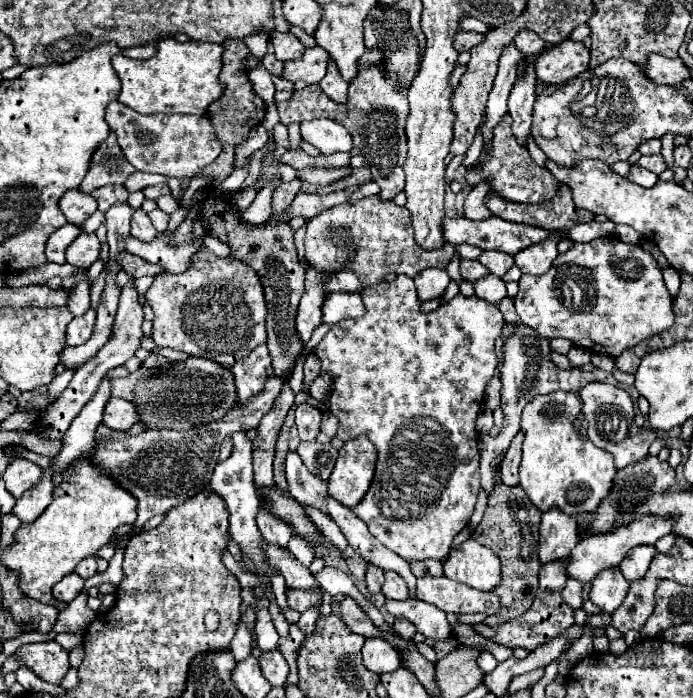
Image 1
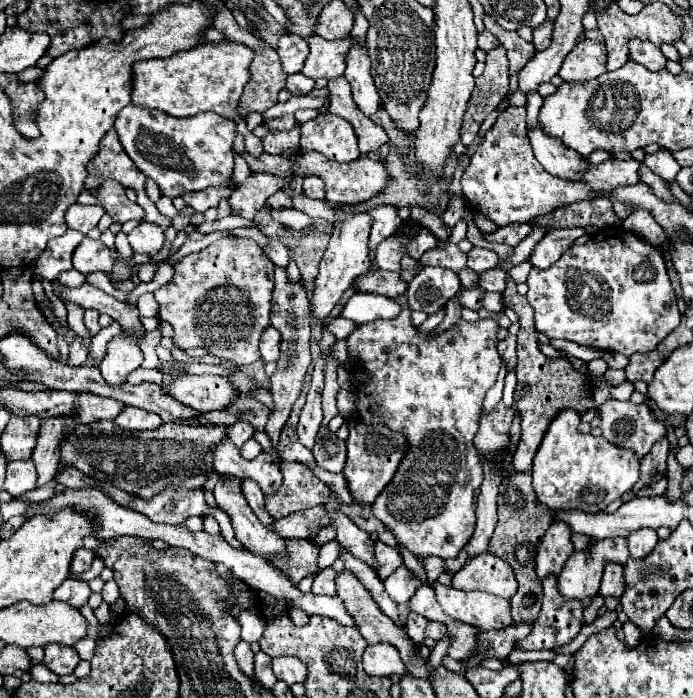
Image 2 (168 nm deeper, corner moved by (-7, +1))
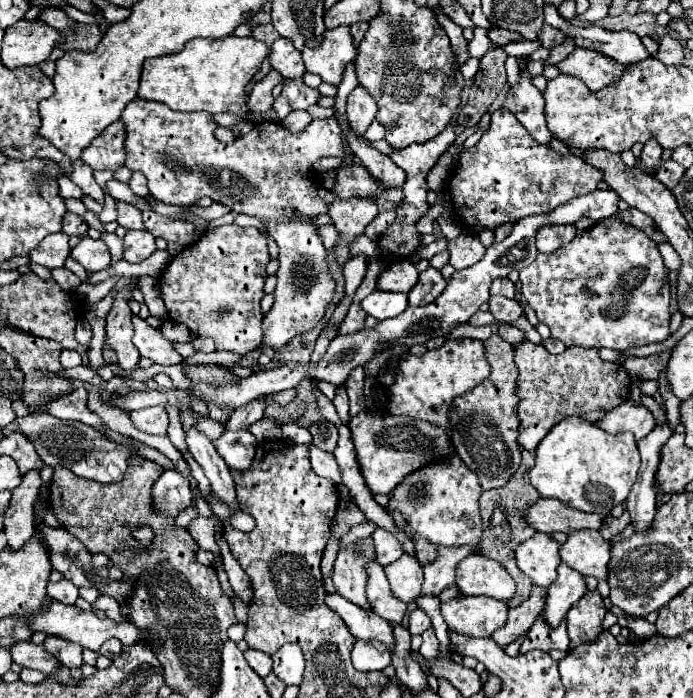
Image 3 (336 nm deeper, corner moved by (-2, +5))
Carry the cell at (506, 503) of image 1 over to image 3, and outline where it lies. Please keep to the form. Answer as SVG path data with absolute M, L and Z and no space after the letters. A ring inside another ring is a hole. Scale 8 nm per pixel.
M522 451L522 467L518 467L518 471L512 475L510 483L506 487L500 489L490 489L490 491L482 491L480 495L480 515L482 515L482 525L484 525L484 535L482 535L482 543L478 553L482 553L488 559L498 561L502 567L506 567L506 571L510 573L510 577L516 581L516 595L508 601L510 607L520 605L522 601L528 599L530 595L530 579L526 579L526 575L522 575L522 571L518 571L516 567L516 559L514 559L514 547L518 547L518 543L530 539L536 531L532 527L526 527L526 523L522 523L518 519L518 511L522 511L522 507L526 507L526 503L534 503L534 499L538 499L538 491L532 487L528 471L534 465L534 451Z

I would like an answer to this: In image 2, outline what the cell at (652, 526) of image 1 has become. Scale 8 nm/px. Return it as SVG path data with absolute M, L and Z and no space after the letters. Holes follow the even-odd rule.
M597 539L591 543L591 547L583 551L575 551L561 575L559 591L567 599L583 599L591 597L599 591L601 575L607 563L619 563L625 565L629 559L627 551L627 539Z

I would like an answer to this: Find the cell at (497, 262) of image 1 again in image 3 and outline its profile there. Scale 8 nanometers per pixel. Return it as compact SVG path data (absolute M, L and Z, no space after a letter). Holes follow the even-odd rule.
M462 231L456 239L448 241L448 253L450 253L450 265L454 269L466 269L474 263L478 263L486 249L480 243L478 235L474 231Z

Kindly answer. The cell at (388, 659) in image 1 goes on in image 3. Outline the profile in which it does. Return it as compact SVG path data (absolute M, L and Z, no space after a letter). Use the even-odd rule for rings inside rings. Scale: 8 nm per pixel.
M356 641L352 649L352 665L358 671L382 671L390 665L390 651L378 641Z

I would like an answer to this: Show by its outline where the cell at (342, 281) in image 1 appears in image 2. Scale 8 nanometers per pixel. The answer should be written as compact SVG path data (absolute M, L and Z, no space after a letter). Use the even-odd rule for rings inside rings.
M381 269L355 277L353 287L359 293L375 293L375 295L385 295L385 297L395 297L395 295L407 291L407 283L403 283L399 279L399 273L381 271Z

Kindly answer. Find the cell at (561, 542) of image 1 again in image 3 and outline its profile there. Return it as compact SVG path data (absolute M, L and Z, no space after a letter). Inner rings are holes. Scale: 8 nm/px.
M536 533L532 539L524 541L516 549L516 563L522 573L526 573L532 583L540 587L548 587L556 579L556 569L560 565L558 559L558 543L550 539L550 535Z

